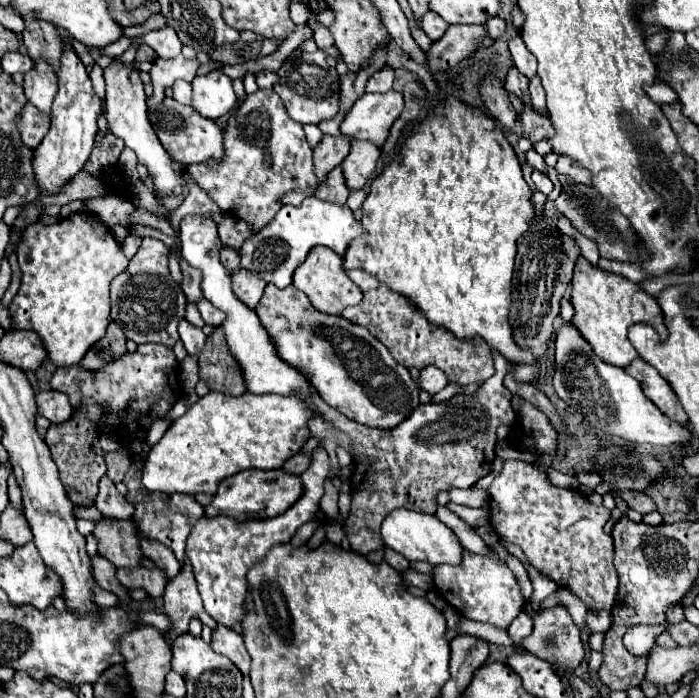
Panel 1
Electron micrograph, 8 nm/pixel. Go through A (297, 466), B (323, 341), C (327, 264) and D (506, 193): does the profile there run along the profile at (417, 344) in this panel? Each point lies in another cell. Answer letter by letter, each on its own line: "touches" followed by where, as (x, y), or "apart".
A: apart
B: touches (377, 339)
C: touches (359, 289)
D: touches (420, 311)

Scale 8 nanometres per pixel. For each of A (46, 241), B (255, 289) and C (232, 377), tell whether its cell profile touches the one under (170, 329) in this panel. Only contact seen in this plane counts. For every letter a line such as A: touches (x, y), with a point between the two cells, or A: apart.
A: touches (110, 289)
B: apart
C: apart

